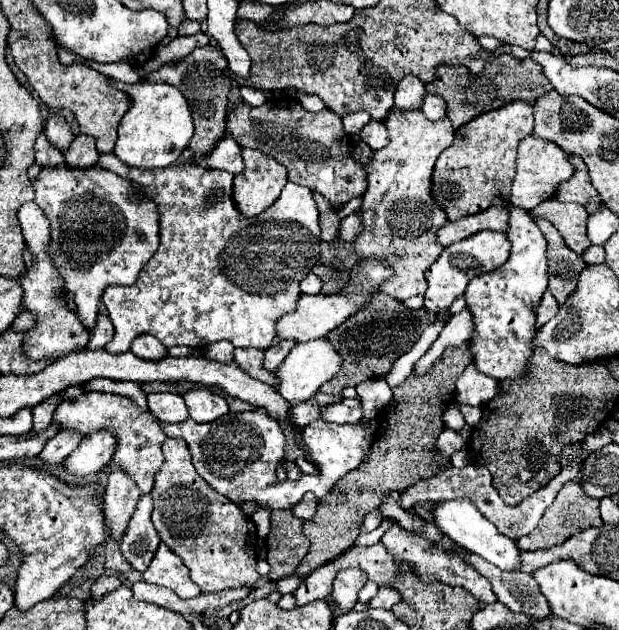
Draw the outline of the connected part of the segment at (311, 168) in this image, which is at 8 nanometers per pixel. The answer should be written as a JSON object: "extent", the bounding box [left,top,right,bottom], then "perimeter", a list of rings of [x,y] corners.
{"extent":[227,99,367,207],"perimeter":[[[297,99],[267,101],[259,109],[247,105],[247,113],[243,109],[245,103],[239,103],[227,119],[227,129],[241,147],[271,155],[287,169],[289,181],[319,191],[333,207],[341,207],[349,199],[363,195],[367,189],[367,183],[363,185],[363,169],[349,157],[349,135],[343,131],[339,115],[329,109],[309,113]]]}

